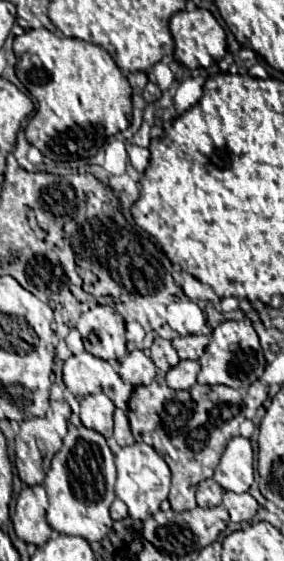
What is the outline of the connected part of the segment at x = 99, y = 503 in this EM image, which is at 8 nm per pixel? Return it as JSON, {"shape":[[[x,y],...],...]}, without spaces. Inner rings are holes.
{"shape":[[[68,425],[68,433],[64,437],[62,449],[54,455],[52,465],[46,473],[44,487],[48,493],[48,525],[64,535],[78,535],[86,541],[102,541],[112,527],[112,519],[108,515],[110,503],[114,501],[114,453],[110,451],[106,439],[86,429],[84,425],[74,427]]]}

